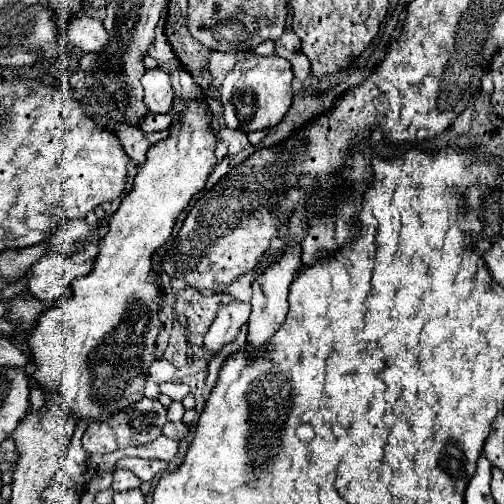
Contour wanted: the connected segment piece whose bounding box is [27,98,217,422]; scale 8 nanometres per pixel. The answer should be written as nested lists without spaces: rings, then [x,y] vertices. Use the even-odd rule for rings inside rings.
[[[189,98],[185,108],[173,118],[169,136],[149,148],[149,156],[145,164],[139,166],[135,176],[133,190],[123,198],[119,210],[109,218],[109,234],[99,242],[99,254],[91,272],[73,280],[73,296],[45,310],[27,338],[27,348],[35,364],[31,378],[51,400],[53,396],[59,396],[61,404],[79,422],[105,422],[143,398],[149,366],[155,360],[157,336],[163,328],[159,320],[163,300],[157,272],[153,268],[153,254],[169,240],[175,220],[187,208],[189,200],[203,190],[211,170],[217,164],[215,146],[217,132],[213,130],[211,110],[205,106],[205,100]]]

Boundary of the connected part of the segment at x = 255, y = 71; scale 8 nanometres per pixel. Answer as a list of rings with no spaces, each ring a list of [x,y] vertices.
[[[251,52],[245,60],[239,60],[235,68],[227,74],[221,86],[221,102],[223,102],[223,116],[225,124],[235,130],[243,132],[253,132],[253,130],[263,130],[263,128],[273,128],[277,126],[285,112],[289,110],[295,92],[293,92],[293,72],[291,64],[285,58],[279,56],[257,56]]]

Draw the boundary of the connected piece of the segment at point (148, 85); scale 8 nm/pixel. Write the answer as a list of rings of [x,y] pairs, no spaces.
[[[153,68],[153,70],[145,72],[141,82],[143,82],[143,90],[145,90],[143,102],[145,102],[147,110],[153,112],[153,114],[169,112],[171,110],[171,100],[173,100],[173,90],[171,90],[169,76],[163,70]]]

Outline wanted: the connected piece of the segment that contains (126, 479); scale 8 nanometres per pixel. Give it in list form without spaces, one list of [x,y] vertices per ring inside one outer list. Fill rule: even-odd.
[[[115,470],[115,472],[113,472],[113,484],[111,484],[111,488],[113,488],[115,492],[131,490],[131,488],[137,488],[139,484],[141,484],[139,478],[137,478],[133,472],[129,472],[129,470]]]

